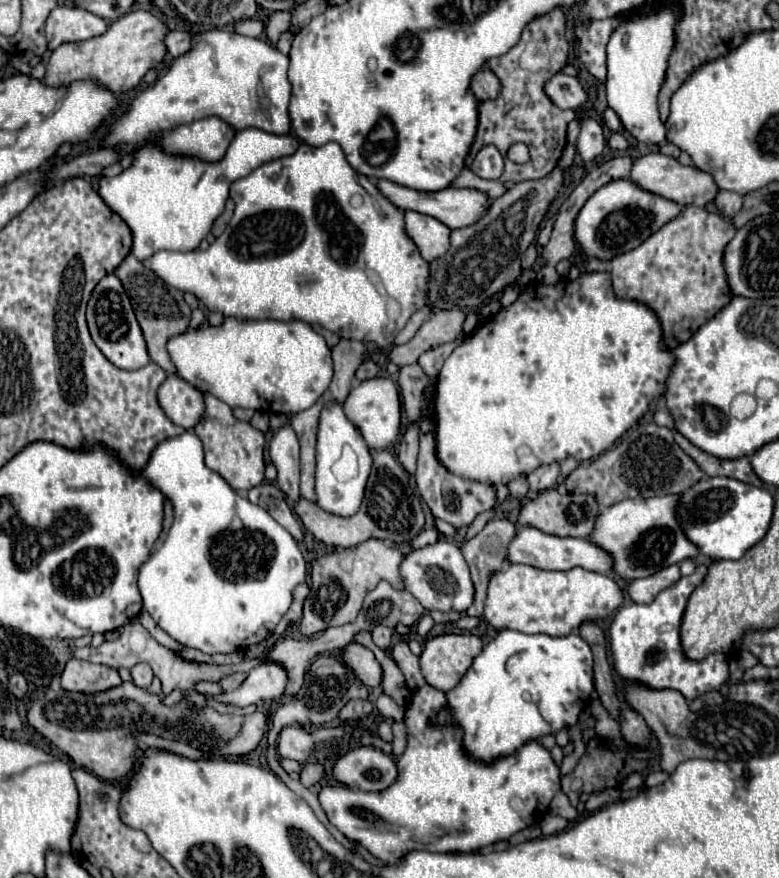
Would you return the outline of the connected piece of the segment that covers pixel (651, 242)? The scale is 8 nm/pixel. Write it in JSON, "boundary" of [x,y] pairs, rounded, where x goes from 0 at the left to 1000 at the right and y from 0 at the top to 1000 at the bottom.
{"boundary":[[[884,233],[872,247],[859,252],[810,288],[792,290],[782,297],[761,293],[754,309],[782,309],[787,313],[789,336],[833,347],[849,363],[854,393],[869,395],[938,343],[941,336],[928,306],[928,286],[944,265],[946,259],[926,243]]]}

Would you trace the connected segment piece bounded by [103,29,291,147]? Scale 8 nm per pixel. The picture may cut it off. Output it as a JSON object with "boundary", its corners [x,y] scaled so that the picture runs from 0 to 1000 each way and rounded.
{"boundary":[[[245,33],[245,38],[250,40],[250,54],[235,63],[227,65],[217,79],[217,83],[212,83],[207,90],[202,90],[196,97],[191,97],[181,108],[176,108],[176,113],[168,117],[166,126],[145,142],[145,147],[140,149],[137,158],[132,161],[132,167],[145,167],[155,161],[166,163],[166,165],[178,165],[186,158],[212,149],[212,147],[222,147],[227,142],[237,142],[237,140],[248,140],[258,133],[268,133],[268,131],[279,131],[286,138],[291,138],[294,142],[299,142],[304,149],[307,147],[317,147],[317,145],[330,145],[338,147],[343,151],[353,151],[353,154],[368,154],[374,149],[374,138],[371,138],[371,90],[368,90],[368,74],[371,74],[371,65],[363,63],[356,54],[350,54],[345,47],[340,44],[322,44],[307,38],[291,38],[291,35],[250,35]]]}

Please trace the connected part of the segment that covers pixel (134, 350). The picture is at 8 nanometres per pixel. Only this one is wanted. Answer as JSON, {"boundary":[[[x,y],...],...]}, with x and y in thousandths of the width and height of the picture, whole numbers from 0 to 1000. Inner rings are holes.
{"boundary":[[[135,313],[119,329],[114,347],[112,347],[112,368],[117,384],[122,393],[132,400],[132,404],[153,420],[178,420],[189,416],[191,402],[189,393],[181,379],[181,372],[176,368],[176,361],[171,356],[171,350],[166,345],[166,338],[155,325],[155,320],[148,313]]]}

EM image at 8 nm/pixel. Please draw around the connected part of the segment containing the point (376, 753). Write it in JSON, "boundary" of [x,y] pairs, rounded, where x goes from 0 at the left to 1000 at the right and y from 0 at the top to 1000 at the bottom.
{"boundary":[[[458,851],[430,867],[427,885],[448,899],[463,896],[463,901],[492,901],[507,890],[510,874],[492,855]]]}

